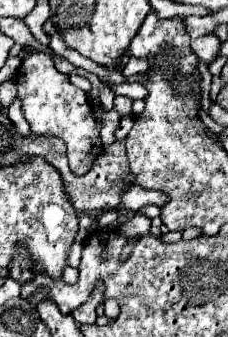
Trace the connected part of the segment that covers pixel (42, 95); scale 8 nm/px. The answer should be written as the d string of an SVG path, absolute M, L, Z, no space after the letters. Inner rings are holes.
M32 53L26 57L16 73L18 97L22 99L22 111L30 125L30 131L36 135L56 135L66 143L66 155L70 161L70 171L74 175L86 175L100 149L100 131L96 127L96 117L92 113L92 105L88 95L68 81L68 75L54 69L50 55Z

